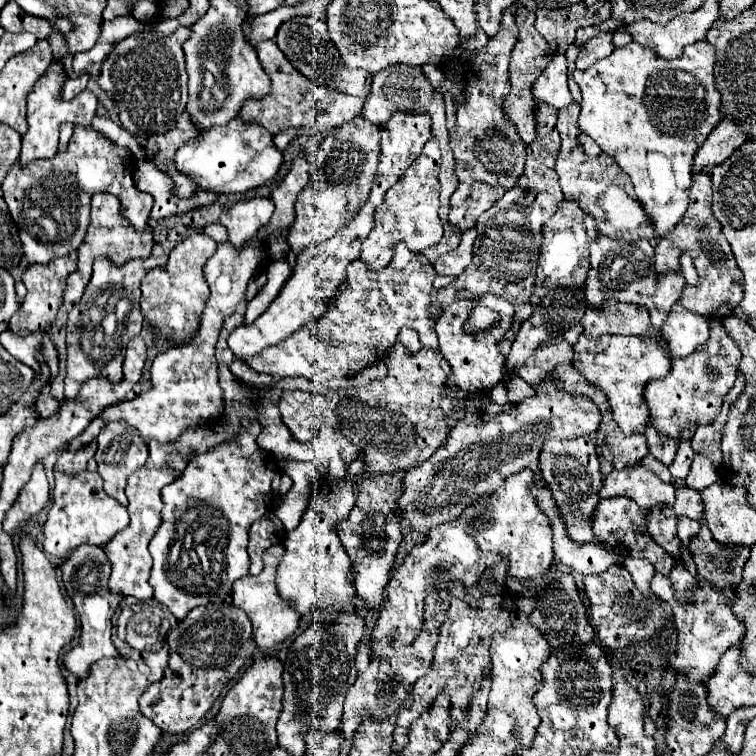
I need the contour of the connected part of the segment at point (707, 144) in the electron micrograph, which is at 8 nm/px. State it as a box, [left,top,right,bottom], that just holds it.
[694,120,748,172]

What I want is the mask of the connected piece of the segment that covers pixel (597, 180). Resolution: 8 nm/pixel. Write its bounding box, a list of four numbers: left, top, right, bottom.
[556,102,654,242]

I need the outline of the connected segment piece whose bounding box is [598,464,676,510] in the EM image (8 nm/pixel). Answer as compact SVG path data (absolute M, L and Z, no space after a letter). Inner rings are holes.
M632 466L632 470L612 470L600 488L600 498L624 496L634 500L642 510L648 510L658 504L674 504L674 486L662 482L652 470Z

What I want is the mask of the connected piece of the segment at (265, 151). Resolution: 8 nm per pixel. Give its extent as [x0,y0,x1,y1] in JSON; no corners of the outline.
[176,118,282,194]

